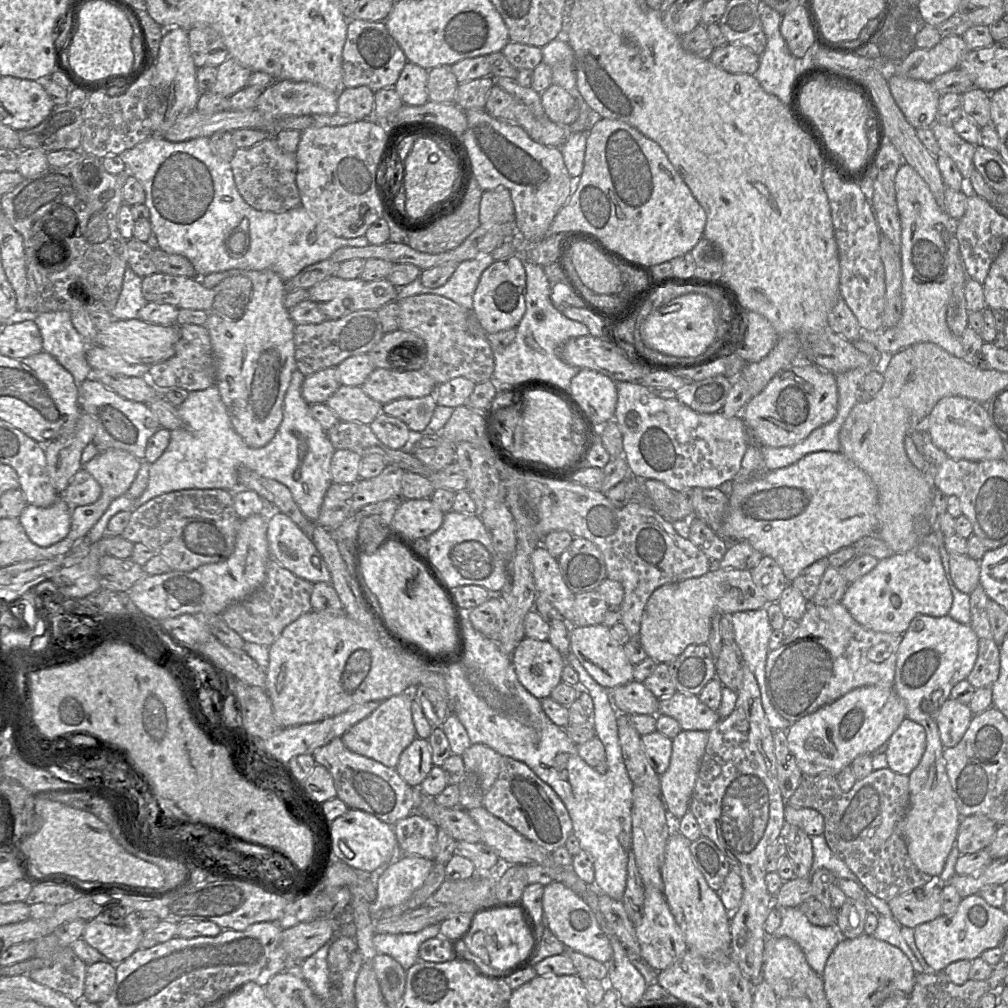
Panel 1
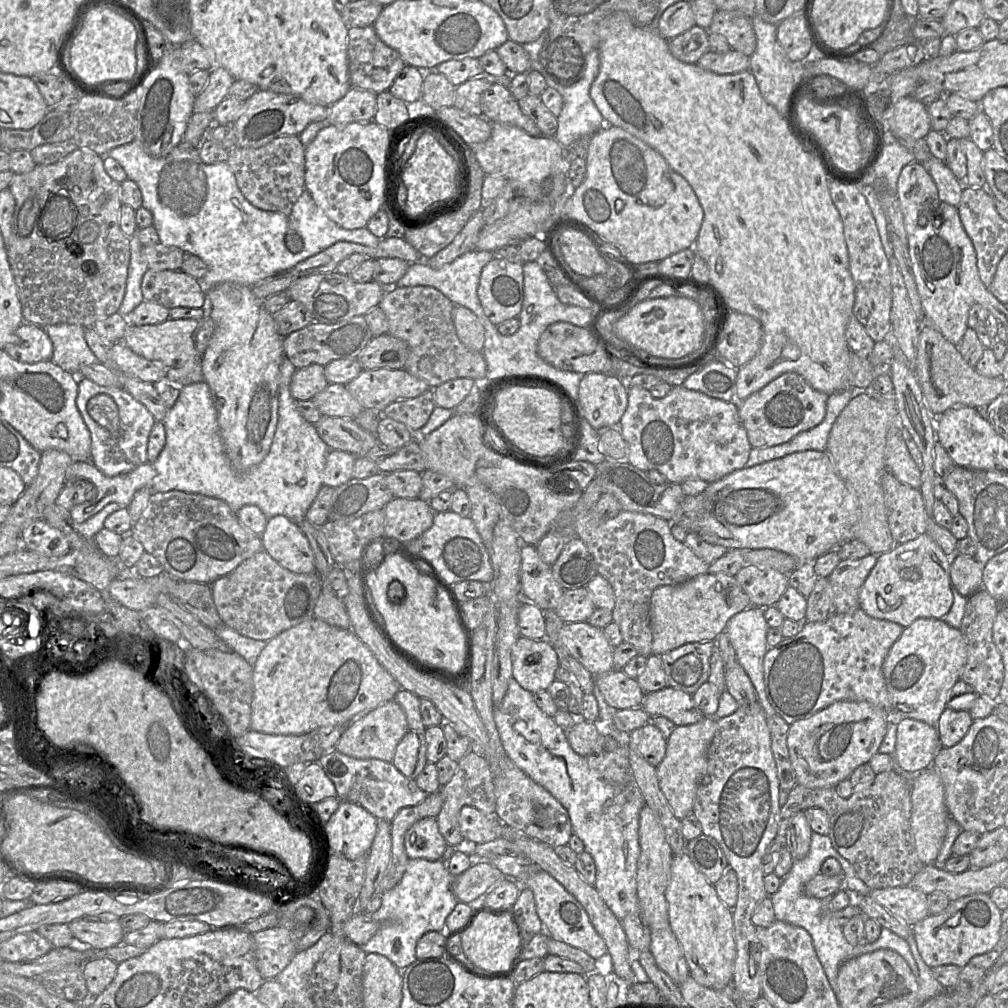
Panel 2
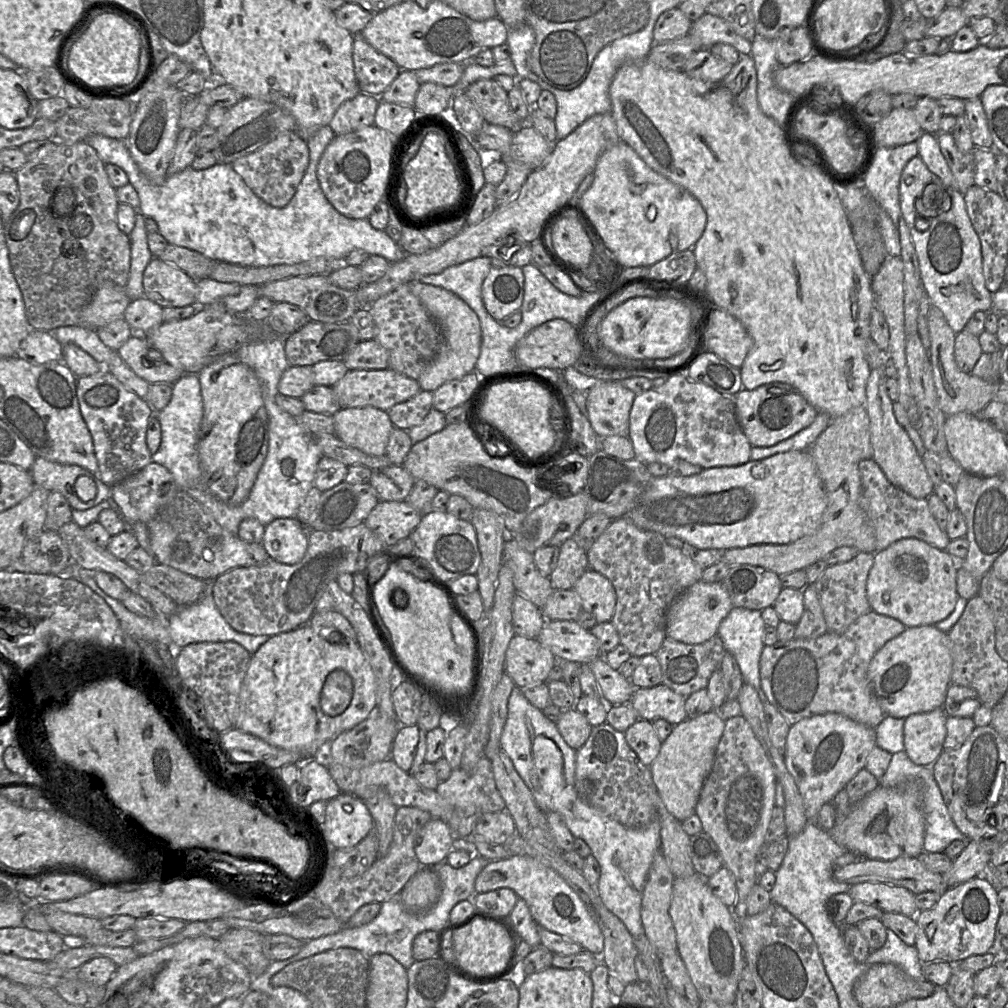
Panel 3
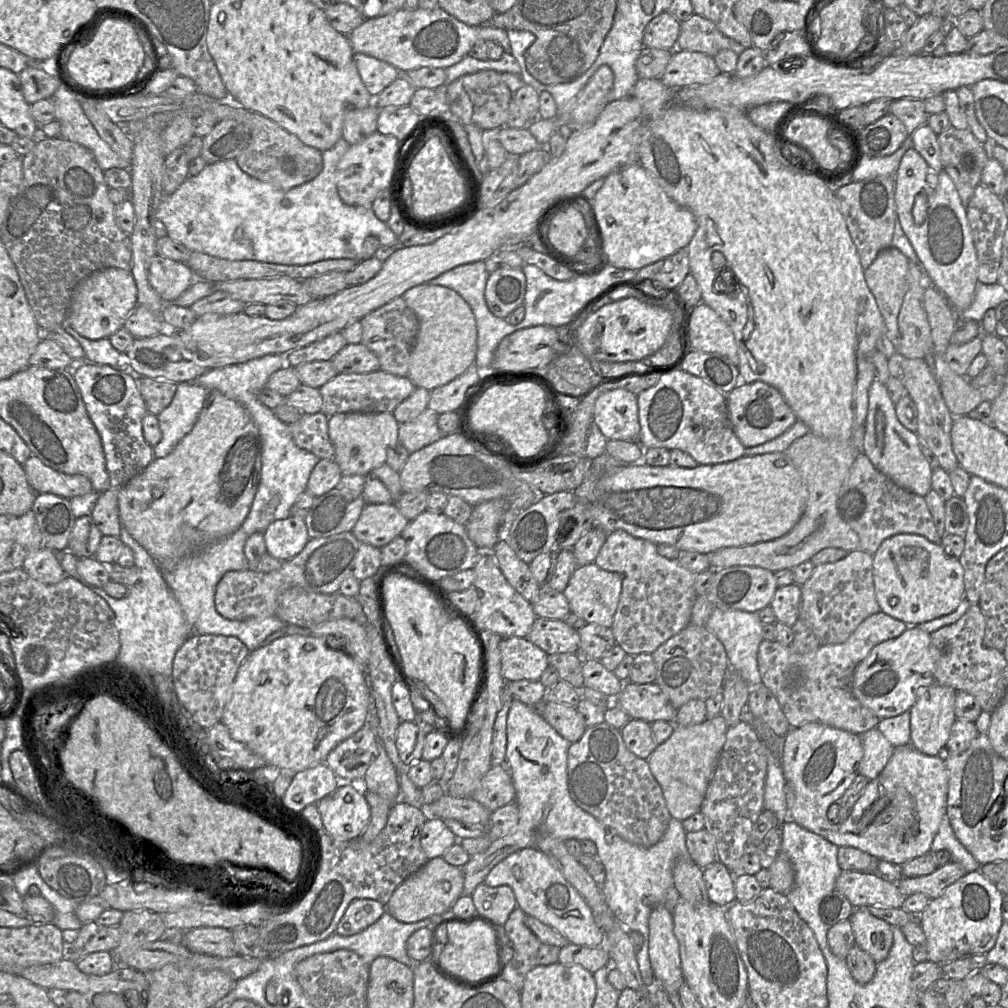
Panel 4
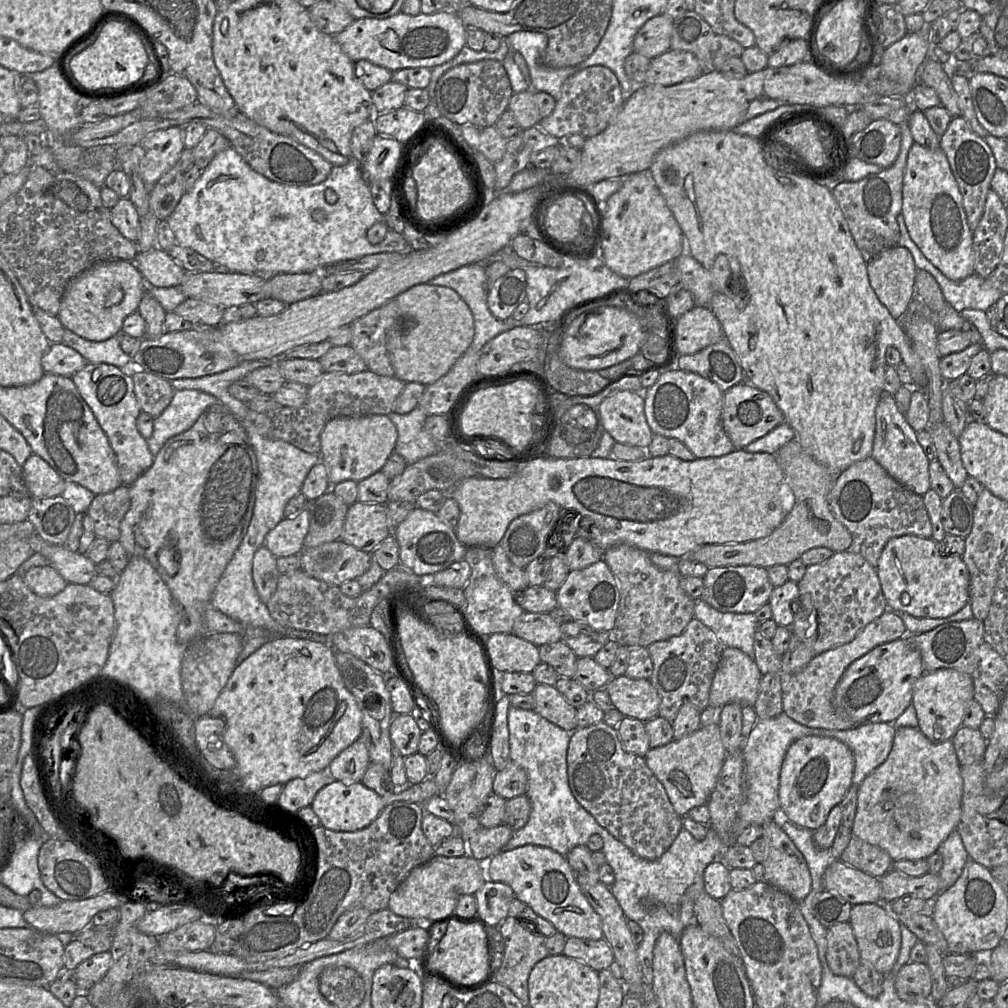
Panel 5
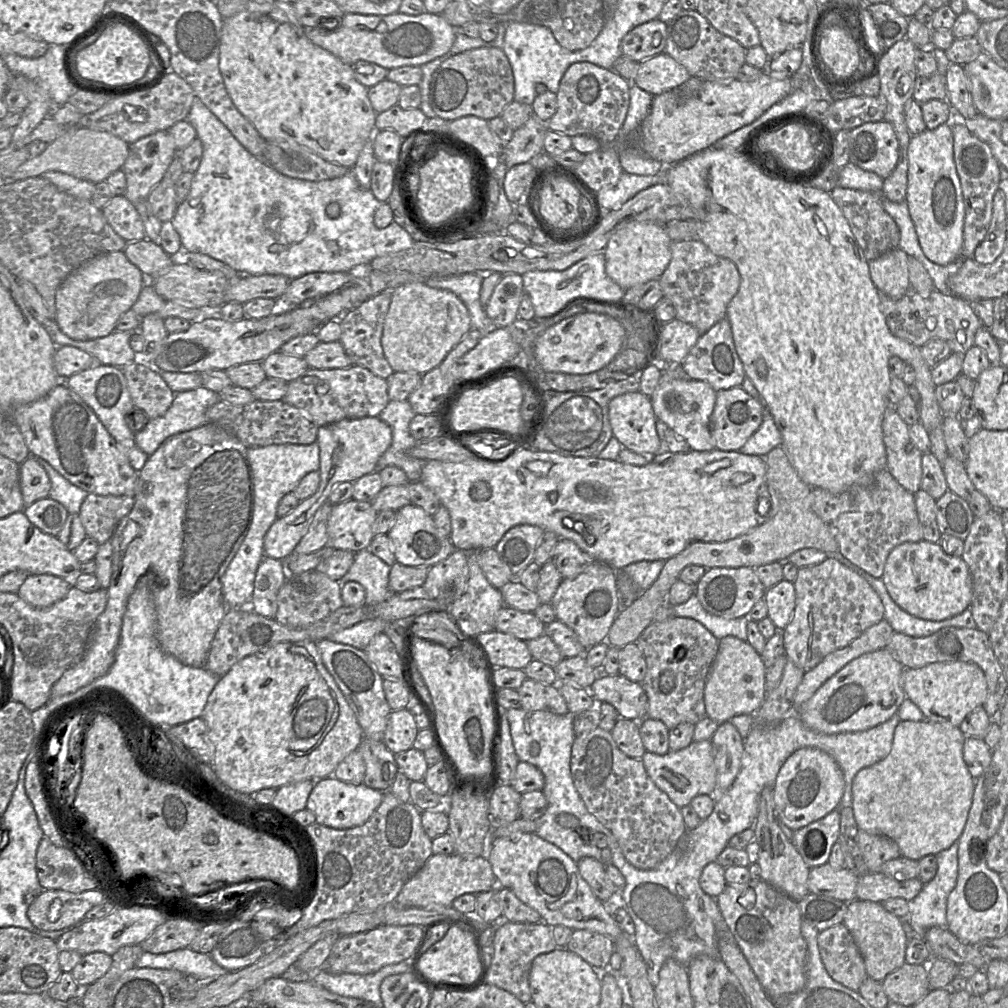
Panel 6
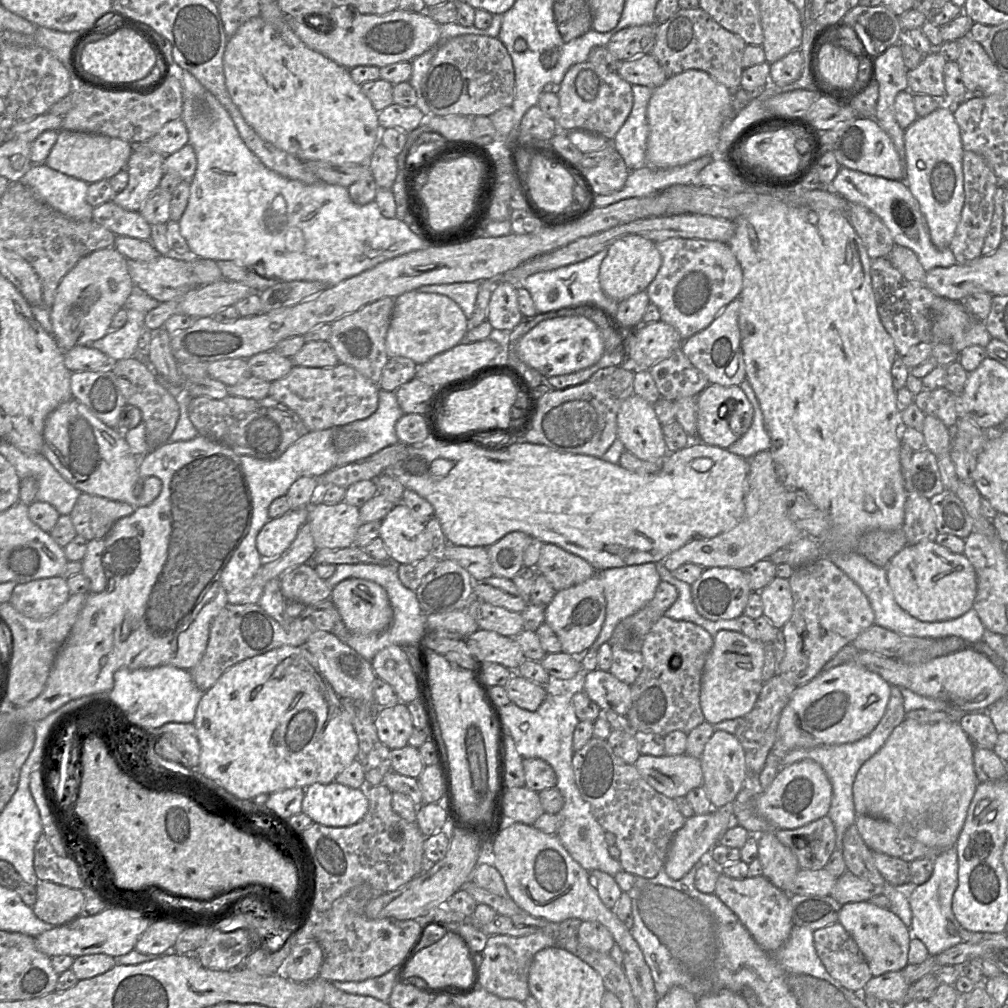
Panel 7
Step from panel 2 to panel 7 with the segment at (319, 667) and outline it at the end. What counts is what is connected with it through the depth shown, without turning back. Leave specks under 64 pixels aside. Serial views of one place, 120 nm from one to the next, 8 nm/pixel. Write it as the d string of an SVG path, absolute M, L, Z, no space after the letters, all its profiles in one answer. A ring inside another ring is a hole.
M281 646L260 655L247 658L228 668L216 683L204 692L198 703L193 724L200 743L199 773L214 780L240 799L253 799L261 793L271 794L294 787L306 788L313 783L327 784L348 767L358 753L358 739L350 722L350 715L340 702L329 682L319 671L316 659L304 646Z

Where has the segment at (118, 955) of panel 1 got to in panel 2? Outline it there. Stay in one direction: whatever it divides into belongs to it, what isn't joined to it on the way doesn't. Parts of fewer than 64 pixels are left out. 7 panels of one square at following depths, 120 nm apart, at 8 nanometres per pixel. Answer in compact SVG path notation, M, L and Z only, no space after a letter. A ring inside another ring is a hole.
M83 916L69 924L73 937L90 944L93 949L105 949L122 943L125 934L119 919L100 920L98 916Z

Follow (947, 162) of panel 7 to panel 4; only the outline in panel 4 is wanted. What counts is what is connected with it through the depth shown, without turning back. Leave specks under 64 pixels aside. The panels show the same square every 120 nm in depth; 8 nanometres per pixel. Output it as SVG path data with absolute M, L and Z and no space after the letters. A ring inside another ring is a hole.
M913 147L903 155L896 172L895 205L901 227L922 263L932 285L944 294L953 309L959 314L959 312L970 306L974 299L975 287L978 282L978 260L973 235L966 216L966 208L961 202L954 182L944 169L938 172L931 169L925 159ZM919 193L926 194L928 208L925 220L921 224L916 224L912 209L915 197Z

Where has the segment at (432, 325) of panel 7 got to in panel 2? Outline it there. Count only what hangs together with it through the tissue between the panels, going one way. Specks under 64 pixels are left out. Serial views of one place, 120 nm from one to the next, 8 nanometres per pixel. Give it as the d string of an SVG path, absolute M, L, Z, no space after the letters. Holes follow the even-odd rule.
M454 305L452 320L459 340L469 349L482 352L485 330L478 317L470 309Z

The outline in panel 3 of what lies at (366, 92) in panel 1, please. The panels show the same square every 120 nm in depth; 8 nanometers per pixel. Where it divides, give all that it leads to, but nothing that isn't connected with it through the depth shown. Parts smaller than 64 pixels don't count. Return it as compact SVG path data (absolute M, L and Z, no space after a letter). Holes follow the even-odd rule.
M360 92L339 106L328 126L336 135L343 135L374 125L378 104L378 97Z

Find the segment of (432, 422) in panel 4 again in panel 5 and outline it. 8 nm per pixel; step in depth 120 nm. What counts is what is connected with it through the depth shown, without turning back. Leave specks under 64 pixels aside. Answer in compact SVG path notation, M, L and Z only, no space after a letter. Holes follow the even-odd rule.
M419 406L406 414L390 412L387 415L396 426L398 438L394 452L401 455L407 464L439 451L439 443L425 428L428 414Z

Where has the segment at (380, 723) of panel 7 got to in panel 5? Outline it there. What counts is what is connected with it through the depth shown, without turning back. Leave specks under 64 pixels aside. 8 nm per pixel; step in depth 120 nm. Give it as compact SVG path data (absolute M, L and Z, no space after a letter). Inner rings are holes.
M397 714L389 725L392 745L403 757L418 752L421 733L411 714Z

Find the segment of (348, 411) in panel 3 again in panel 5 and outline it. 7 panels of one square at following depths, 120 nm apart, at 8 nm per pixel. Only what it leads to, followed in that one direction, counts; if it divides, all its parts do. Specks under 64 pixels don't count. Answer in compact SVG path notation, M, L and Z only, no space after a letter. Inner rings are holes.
M387 415L345 416L327 420L321 435L321 461L325 465L329 482L361 481L381 471L394 452L398 432Z

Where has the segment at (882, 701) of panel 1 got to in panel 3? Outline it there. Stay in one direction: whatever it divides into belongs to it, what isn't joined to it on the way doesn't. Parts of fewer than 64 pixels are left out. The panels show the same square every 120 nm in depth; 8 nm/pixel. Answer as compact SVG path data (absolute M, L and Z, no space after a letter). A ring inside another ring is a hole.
M839 713L814 715L790 726L784 760L803 798L808 823L817 823L821 807L832 803L835 795L865 767L866 759L874 746L874 728Z

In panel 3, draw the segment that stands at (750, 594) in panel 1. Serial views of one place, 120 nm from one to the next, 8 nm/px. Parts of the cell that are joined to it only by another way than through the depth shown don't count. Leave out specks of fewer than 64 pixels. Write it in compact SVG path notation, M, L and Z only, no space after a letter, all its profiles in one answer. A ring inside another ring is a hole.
M699 580L682 592L666 612L666 637L686 644L700 644L718 634L721 621L733 608L722 582Z

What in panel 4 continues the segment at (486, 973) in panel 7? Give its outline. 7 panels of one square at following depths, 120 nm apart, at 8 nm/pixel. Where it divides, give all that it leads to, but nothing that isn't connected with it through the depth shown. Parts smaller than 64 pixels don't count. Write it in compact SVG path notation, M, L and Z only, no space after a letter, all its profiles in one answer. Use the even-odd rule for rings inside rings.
M515 907L503 926L500 925L503 938L508 938L513 948L513 956L507 960L501 979L507 981L520 992L527 973L536 966L536 956L542 944L538 937L526 926L526 914Z

